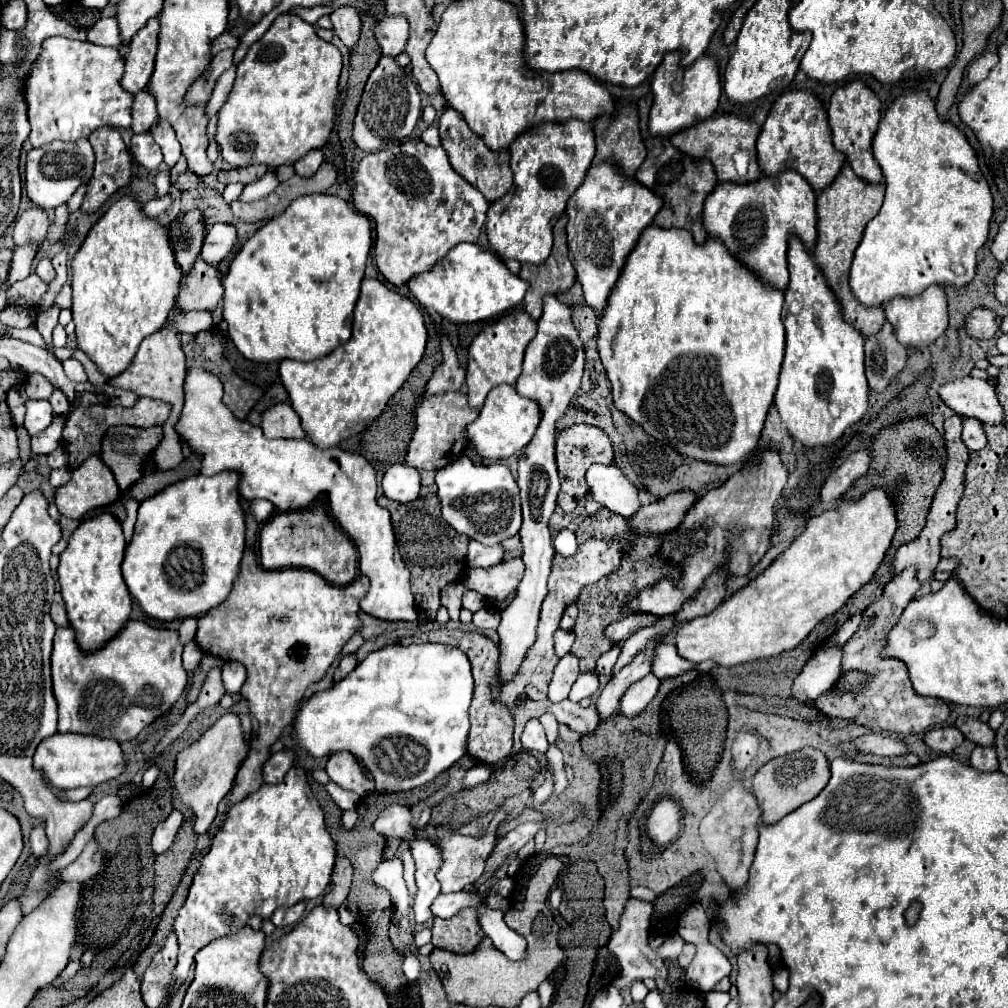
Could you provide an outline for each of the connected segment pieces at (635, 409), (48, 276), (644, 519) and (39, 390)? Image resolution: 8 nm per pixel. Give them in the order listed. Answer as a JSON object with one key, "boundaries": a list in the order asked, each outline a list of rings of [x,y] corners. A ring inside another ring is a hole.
{"boundaries":[[[[650,224],[650,228],[644,228],[644,232],[640,234],[640,240],[628,254],[622,274],[608,296],[604,314],[598,316],[596,342],[598,342],[600,360],[612,384],[612,396],[614,396],[616,408],[624,412],[626,416],[630,416],[636,424],[640,424],[650,436],[676,448],[684,456],[714,462],[714,464],[724,464],[724,466],[742,462],[758,446],[768,408],[774,402],[778,374],[780,374],[780,366],[784,358],[782,304],[784,304],[784,292],[766,284],[760,276],[756,276],[756,272],[752,272],[750,268],[744,268],[744,264],[740,264],[740,260],[736,260],[734,256],[728,256],[728,250],[724,248],[724,244],[720,244],[720,240],[712,240],[712,236],[708,236],[704,244],[696,244],[692,240],[692,234],[684,232],[682,228],[666,230],[666,228],[656,228],[654,224]]],[[[42,258],[42,260],[38,260],[38,264],[36,264],[34,272],[36,272],[44,282],[52,282],[52,280],[54,280],[54,276],[56,276],[56,272],[54,272],[54,268],[52,268],[50,258]]],[[[680,490],[668,494],[664,500],[656,500],[648,506],[642,506],[630,522],[638,526],[640,532],[668,532],[682,524],[686,512],[690,512],[692,504],[698,500],[698,492]]],[[[30,374],[28,382],[26,382],[26,394],[30,398],[50,398],[52,384],[40,374]]]]}

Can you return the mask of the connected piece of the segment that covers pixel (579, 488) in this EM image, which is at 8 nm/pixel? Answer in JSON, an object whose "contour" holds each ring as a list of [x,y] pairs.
{"contour":[[[574,424],[556,436],[556,464],[558,464],[558,478],[560,478],[560,492],[558,492],[558,506],[564,512],[572,512],[578,504],[588,494],[588,484],[586,484],[586,470],[592,464],[612,464],[614,460],[614,446],[606,432],[596,426],[586,426],[586,424]]]}

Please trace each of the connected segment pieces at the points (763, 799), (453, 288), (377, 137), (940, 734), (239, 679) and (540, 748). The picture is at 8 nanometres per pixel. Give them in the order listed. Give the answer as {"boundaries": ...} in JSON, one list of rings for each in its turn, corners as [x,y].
{"boundaries":[[[[814,748],[796,750],[790,756],[780,756],[780,758],[770,760],[768,764],[764,764],[752,780],[752,794],[758,798],[760,806],[764,808],[764,812],[762,812],[764,824],[778,822],[788,812],[796,810],[804,802],[818,796],[824,790],[824,786],[828,784],[828,780],[830,780],[828,758],[824,756],[824,752],[814,750]]],[[[458,244],[432,272],[422,272],[422,276],[408,280],[408,290],[420,306],[452,322],[480,322],[502,314],[524,300],[528,286],[530,284],[512,274],[500,258],[482,250],[478,244]]],[[[382,56],[366,82],[354,118],[352,130],[354,144],[364,152],[376,152],[390,148],[392,144],[400,144],[412,134],[418,118],[420,118],[420,94],[416,90],[416,82],[406,76],[404,68],[396,62],[394,56]]],[[[940,726],[940,728],[926,732],[926,736],[924,736],[924,742],[934,752],[940,752],[940,754],[950,754],[956,746],[962,744],[962,740],[964,740],[962,732],[954,726]]],[[[226,662],[224,664],[222,682],[226,686],[226,692],[230,692],[230,694],[240,692],[244,680],[246,680],[246,668],[240,662]]],[[[530,720],[530,722],[526,722],[526,728],[524,728],[524,732],[522,732],[522,738],[520,738],[520,740],[522,740],[524,750],[546,756],[548,740],[546,740],[544,728],[542,728],[542,724],[540,724],[538,720]]]]}

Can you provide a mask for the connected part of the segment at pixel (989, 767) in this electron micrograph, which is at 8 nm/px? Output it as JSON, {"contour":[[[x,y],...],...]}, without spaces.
{"contour":[[[976,746],[970,754],[970,764],[980,772],[994,772],[998,770],[996,750],[992,746]]]}

